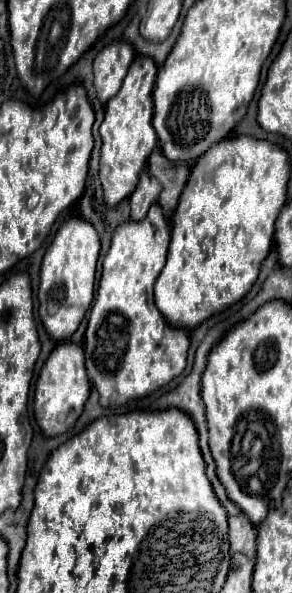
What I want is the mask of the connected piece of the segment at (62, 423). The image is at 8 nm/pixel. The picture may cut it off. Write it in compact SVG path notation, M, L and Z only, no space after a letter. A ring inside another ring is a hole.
M67 342L59 344L51 356L47 358L45 366L41 368L39 380L35 384L35 418L37 424L41 426L45 436L57 436L75 426L77 418L83 412L83 406L89 398L91 384L85 368L85 352L79 344Z

